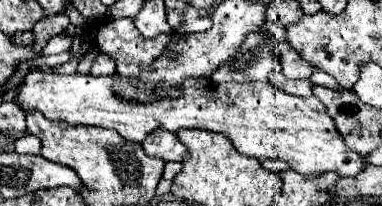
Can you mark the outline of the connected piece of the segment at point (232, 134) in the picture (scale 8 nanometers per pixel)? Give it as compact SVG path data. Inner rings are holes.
M31 71L27 73L19 93L17 101L27 113L29 109L39 109L47 119L63 119L71 125L97 125L97 127L109 127L115 129L119 135L123 135L129 141L143 141L149 133L155 129L167 129L171 133L179 129L205 129L205 131L217 131L223 133L233 147L239 153L257 157L257 159L283 159L291 169L295 169L301 175L319 175L325 171L337 171L341 177L357 175L365 167L365 159L359 157L355 151L351 151L341 135L335 129L333 119L323 111L323 103L315 95L311 97L295 97L289 93L283 93L275 89L271 83L215 83L211 79L187 79L181 85L181 93L177 99L159 99L149 103L129 101L117 95L115 91L117 77L93 77L93 75L57 75L57 73L45 73L45 71Z

